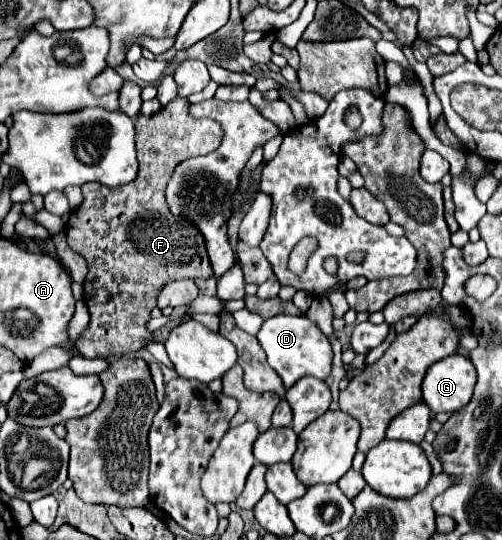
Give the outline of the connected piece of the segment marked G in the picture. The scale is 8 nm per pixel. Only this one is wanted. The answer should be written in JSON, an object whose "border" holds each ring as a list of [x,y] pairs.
{"border":[[[453,353],[427,369],[423,401],[433,413],[455,413],[469,403],[477,373],[469,357]]]}

